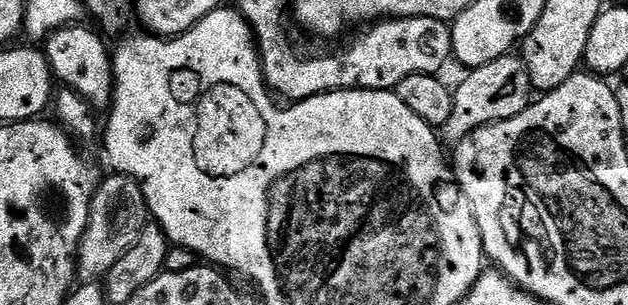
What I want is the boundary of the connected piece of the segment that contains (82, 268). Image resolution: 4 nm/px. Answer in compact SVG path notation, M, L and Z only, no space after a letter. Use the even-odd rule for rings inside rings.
M110 174L95 189L90 203L89 221L86 223L85 235L79 244L76 257L76 276L83 283L93 283L105 277L117 263L117 259L135 244L144 226L148 224L149 214L144 195L135 181L122 174Z

